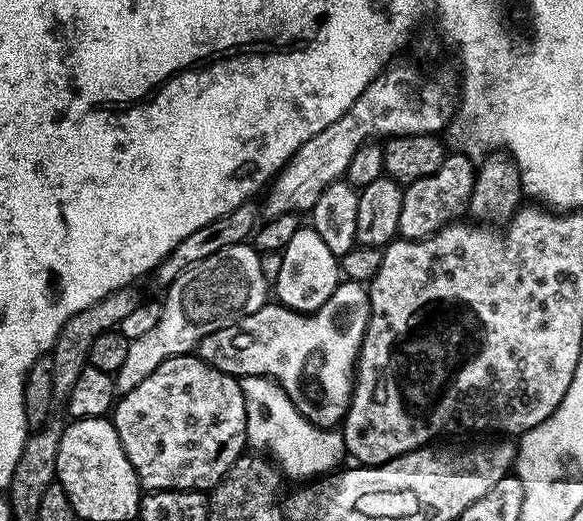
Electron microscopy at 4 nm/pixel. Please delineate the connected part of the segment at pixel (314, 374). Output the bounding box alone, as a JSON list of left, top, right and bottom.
[196,281,371,429]

